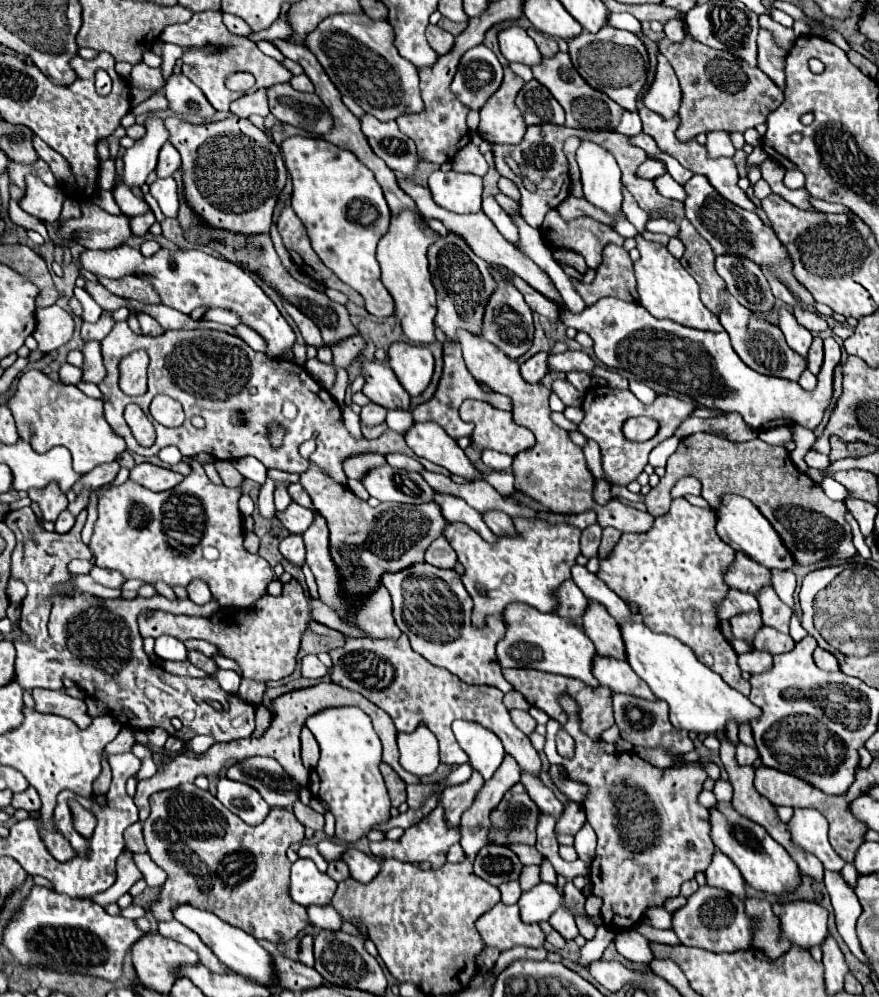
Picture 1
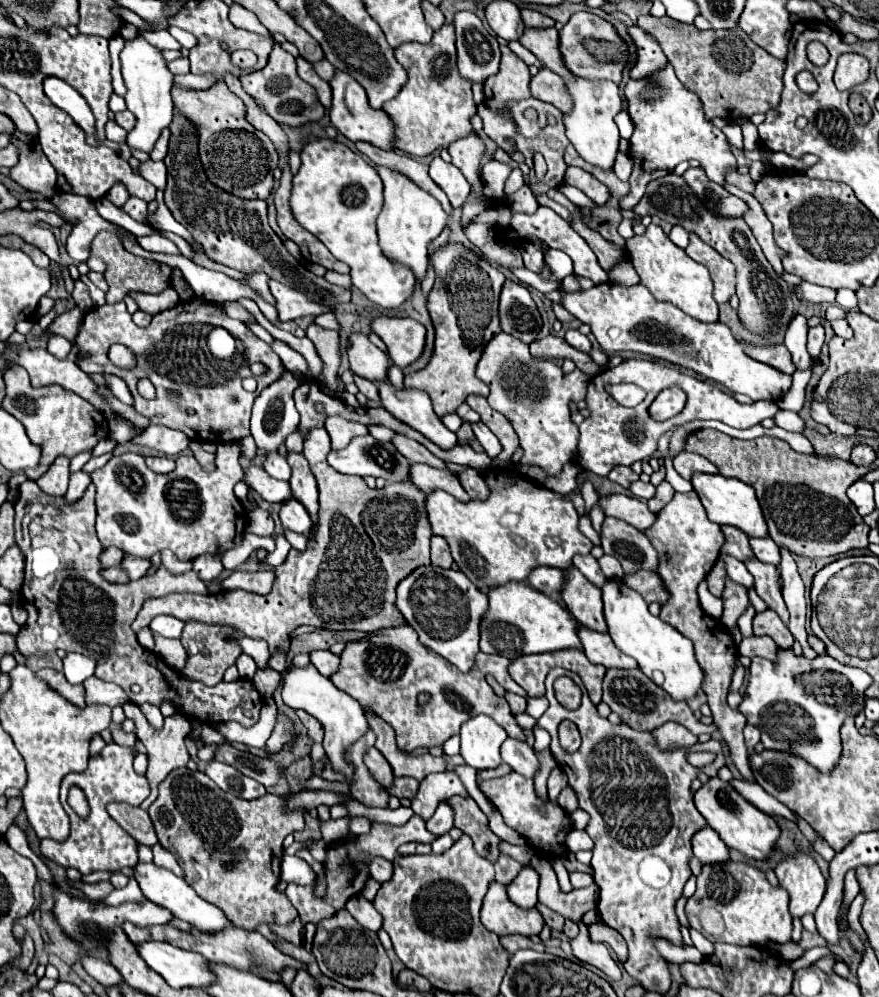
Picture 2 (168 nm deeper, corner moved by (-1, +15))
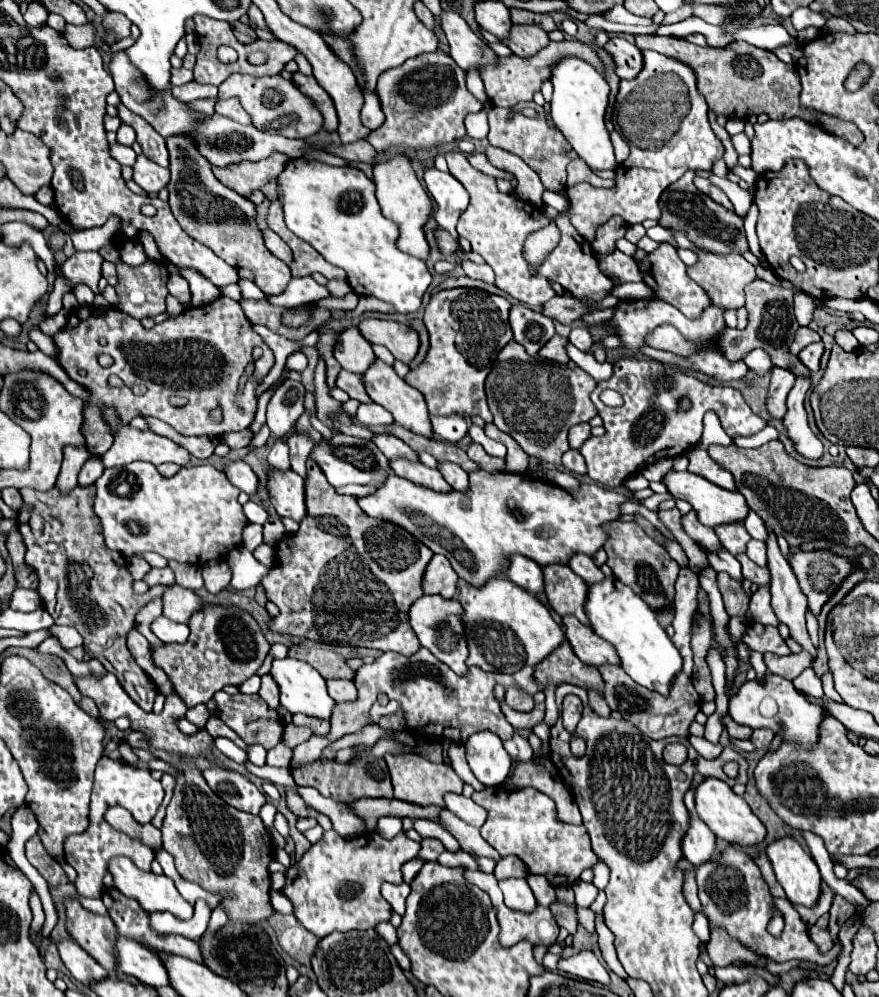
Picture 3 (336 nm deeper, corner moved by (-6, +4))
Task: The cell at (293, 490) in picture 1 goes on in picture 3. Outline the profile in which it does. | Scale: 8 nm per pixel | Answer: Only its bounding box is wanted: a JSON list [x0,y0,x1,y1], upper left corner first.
[286,431,314,477]

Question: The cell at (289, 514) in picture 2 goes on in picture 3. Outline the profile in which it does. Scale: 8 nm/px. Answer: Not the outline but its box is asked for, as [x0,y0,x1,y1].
[268,469,306,521]

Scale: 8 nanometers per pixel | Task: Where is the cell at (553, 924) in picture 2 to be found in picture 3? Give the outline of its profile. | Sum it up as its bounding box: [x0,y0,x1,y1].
[550,901,578,935]

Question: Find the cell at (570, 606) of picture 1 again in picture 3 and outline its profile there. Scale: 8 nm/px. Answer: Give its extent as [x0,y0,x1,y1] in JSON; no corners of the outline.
[504,555,544,593]

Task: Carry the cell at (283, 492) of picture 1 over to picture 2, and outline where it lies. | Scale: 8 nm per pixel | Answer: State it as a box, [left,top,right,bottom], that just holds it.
[263,452,291,482]

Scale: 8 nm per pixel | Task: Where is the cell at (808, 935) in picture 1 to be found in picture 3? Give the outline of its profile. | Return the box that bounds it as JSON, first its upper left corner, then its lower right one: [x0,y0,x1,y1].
[766,835,822,907]

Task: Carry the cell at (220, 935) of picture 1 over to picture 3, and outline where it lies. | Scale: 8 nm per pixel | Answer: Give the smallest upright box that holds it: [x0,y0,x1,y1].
[108,857,192,919]

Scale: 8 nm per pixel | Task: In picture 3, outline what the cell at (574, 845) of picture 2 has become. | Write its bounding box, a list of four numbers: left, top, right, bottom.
[592,861,608,891]

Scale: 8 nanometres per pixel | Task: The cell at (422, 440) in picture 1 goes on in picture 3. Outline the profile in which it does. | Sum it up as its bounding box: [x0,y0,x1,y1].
[362,359,432,437]

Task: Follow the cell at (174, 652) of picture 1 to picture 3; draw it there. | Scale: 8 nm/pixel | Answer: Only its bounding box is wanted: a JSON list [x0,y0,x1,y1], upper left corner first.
[150,615,188,643]

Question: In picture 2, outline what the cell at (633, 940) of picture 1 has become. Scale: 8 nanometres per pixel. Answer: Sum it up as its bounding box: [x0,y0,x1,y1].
[653,936,703,964]

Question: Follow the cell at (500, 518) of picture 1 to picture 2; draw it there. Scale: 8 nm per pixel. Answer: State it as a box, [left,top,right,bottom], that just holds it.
[459,468,489,500]

